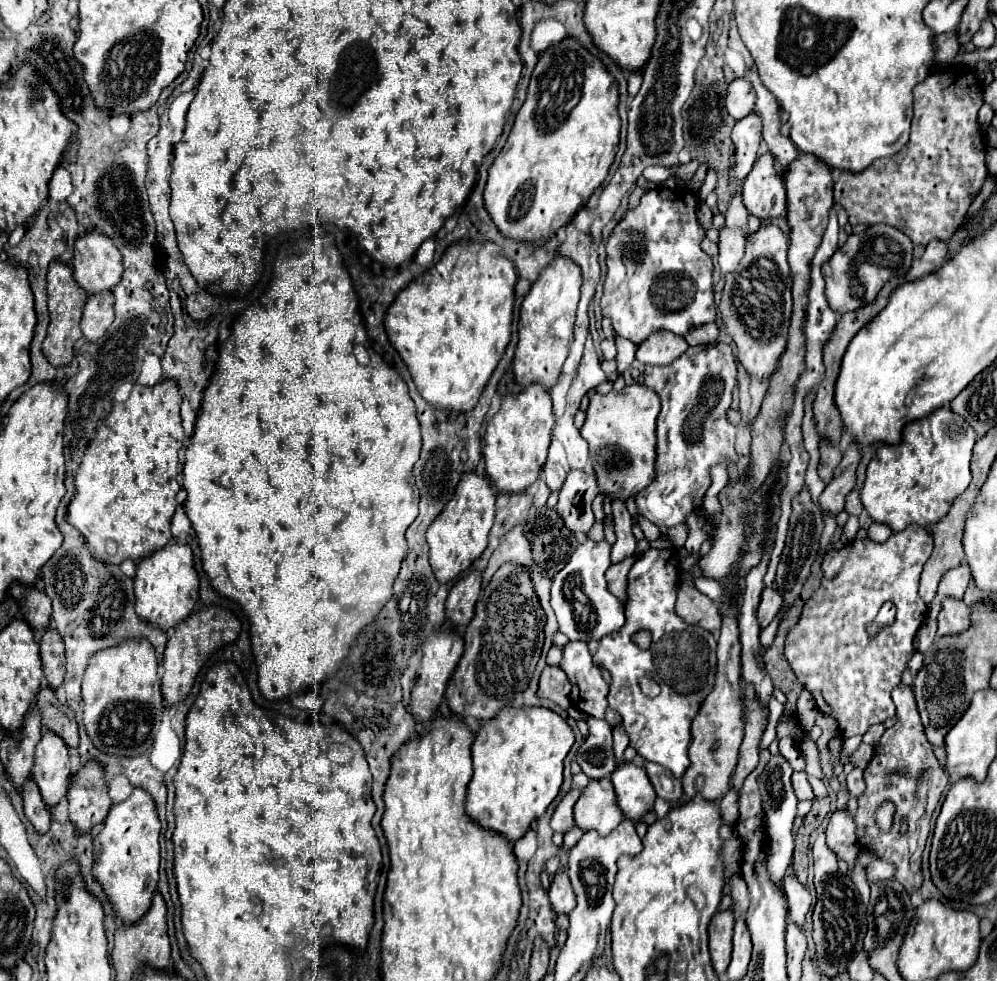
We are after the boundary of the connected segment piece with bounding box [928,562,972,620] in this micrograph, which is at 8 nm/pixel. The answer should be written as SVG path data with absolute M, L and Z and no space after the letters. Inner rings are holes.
M962 562L958 568L948 570L948 572L942 576L942 580L940 580L938 594L936 594L936 600L932 602L932 608L930 608L932 612L928 614L928 618L934 618L934 620L936 620L936 616L938 616L938 612L940 612L940 604L942 604L942 600L944 600L946 596L962 598L966 586L968 586L968 582L970 582L970 578L972 578L972 574L970 574L970 568L968 568L966 562Z

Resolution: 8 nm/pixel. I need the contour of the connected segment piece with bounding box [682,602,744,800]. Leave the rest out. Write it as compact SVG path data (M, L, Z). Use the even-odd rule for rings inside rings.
M724 602L722 612L722 630L718 638L718 668L714 690L706 696L700 712L692 720L692 742L688 748L690 766L682 776L684 796L690 800L694 794L702 794L706 800L722 798L730 788L730 774L736 768L738 748L744 738L742 722L742 704L740 704L740 634L738 634L738 606ZM718 742L718 748L712 752L712 746Z

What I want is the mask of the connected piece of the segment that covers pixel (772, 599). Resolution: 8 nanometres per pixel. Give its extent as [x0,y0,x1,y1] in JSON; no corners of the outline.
[758,588,784,628]

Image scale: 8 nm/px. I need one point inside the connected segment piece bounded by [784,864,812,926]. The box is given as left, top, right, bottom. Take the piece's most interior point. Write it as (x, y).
(798, 897)

